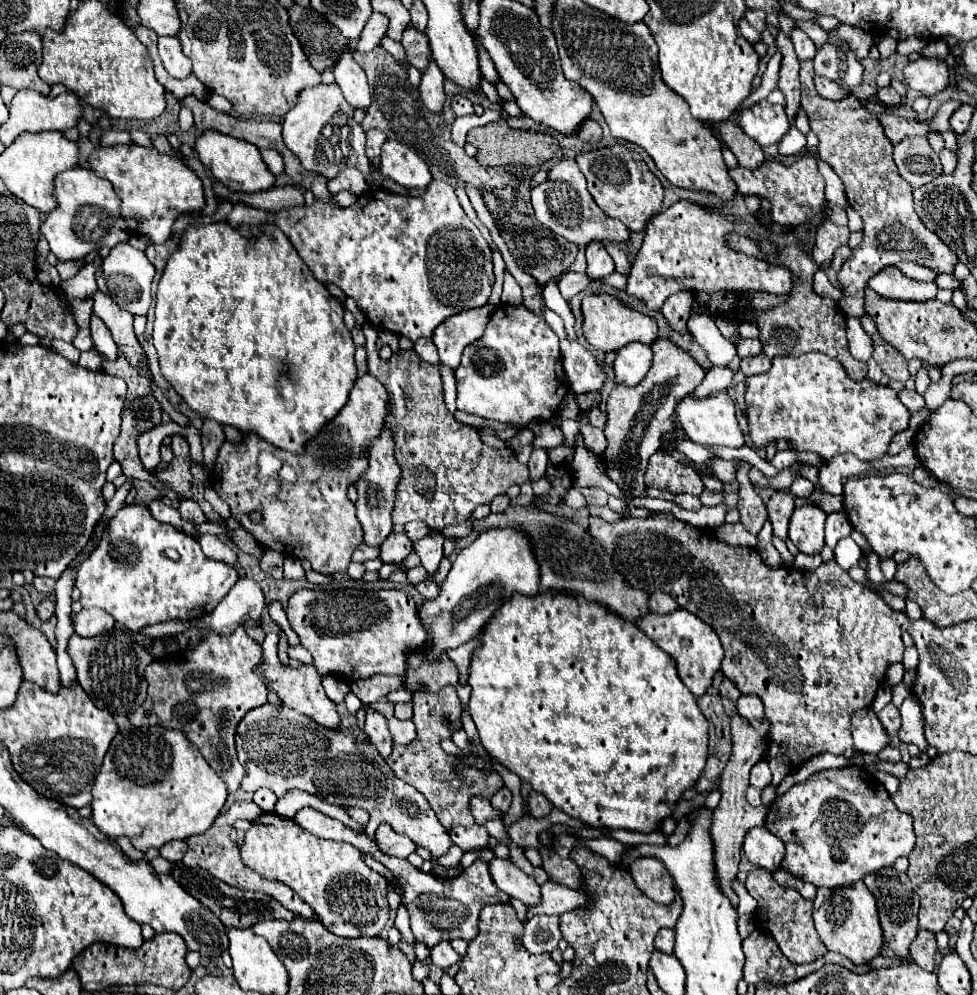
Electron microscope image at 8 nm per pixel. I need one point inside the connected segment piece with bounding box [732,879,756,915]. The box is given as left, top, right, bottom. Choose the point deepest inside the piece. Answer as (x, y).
(747, 905)

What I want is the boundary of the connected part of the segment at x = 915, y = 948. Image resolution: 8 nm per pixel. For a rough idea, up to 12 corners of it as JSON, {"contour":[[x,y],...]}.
{"contour":[[920,929],[912,941],[910,961],[934,971],[938,951],[932,931]]}

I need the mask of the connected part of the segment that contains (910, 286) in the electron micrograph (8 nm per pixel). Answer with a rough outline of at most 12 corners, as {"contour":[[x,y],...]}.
{"contour":[[884,267],[868,285],[886,299],[926,301],[936,283],[914,281]]}

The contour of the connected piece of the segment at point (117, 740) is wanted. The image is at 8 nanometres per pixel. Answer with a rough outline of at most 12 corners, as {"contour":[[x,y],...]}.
{"contour":[[178,729],[118,731],[92,819],[138,851],[206,833],[228,789]]}

